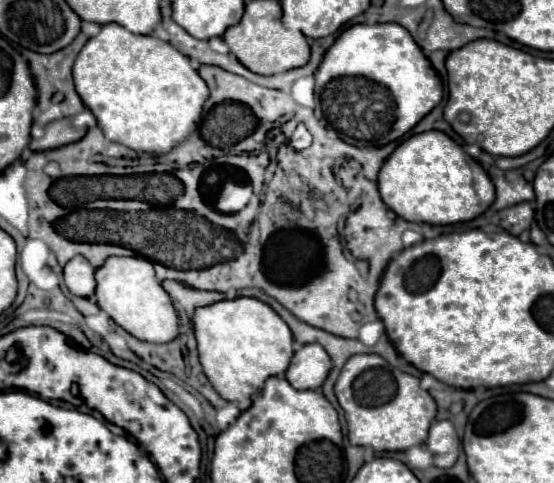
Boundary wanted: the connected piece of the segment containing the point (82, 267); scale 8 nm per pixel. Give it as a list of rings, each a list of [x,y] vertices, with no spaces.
[[[81,256],[71,258],[65,268],[63,268],[63,276],[65,276],[65,286],[69,288],[71,294],[75,296],[91,296],[95,292],[95,268]]]

